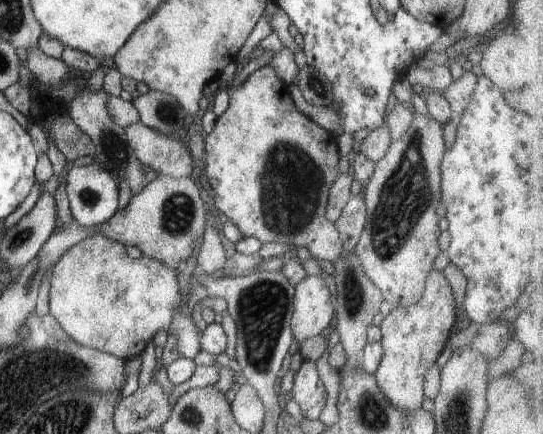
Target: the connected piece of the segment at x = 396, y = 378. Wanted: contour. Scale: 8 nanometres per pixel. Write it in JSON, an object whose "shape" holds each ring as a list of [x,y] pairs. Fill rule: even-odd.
{"shape":[[[431,270],[425,280],[425,289],[420,300],[414,304],[393,307],[383,316],[379,326],[381,337],[379,345],[382,356],[374,371],[378,388],[398,410],[405,413],[420,408],[424,400],[424,373],[435,363],[440,351],[450,338],[451,326],[455,323],[455,303],[442,271]]]}

